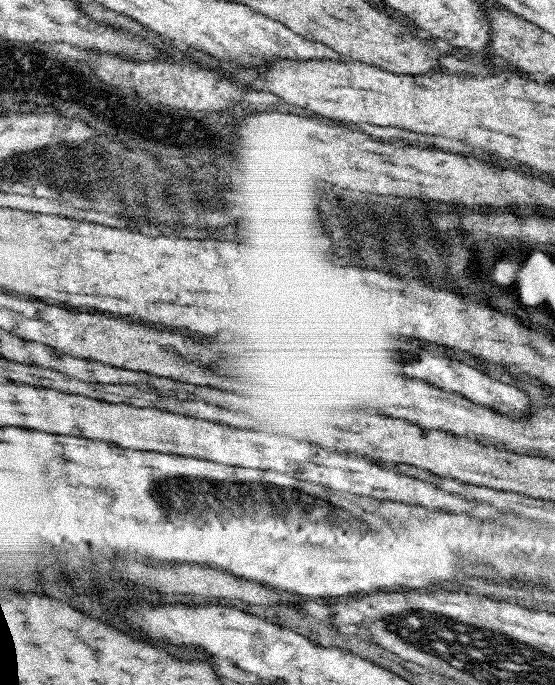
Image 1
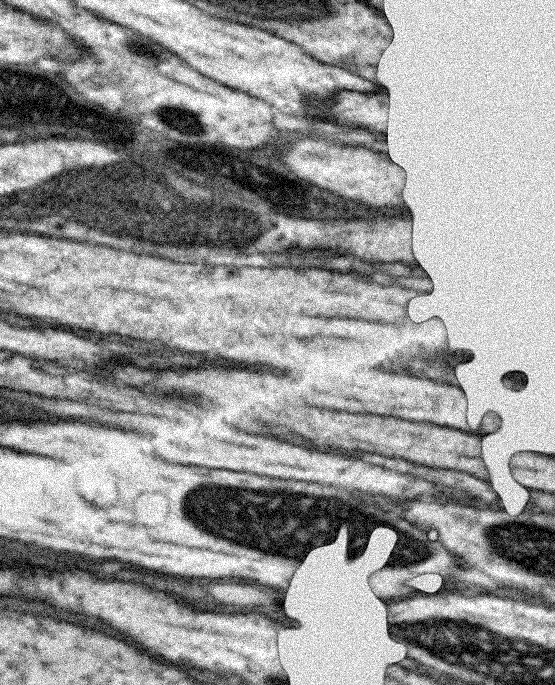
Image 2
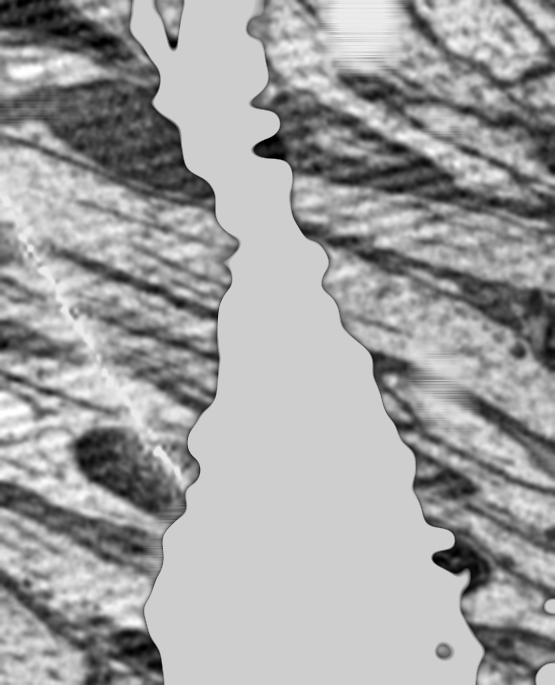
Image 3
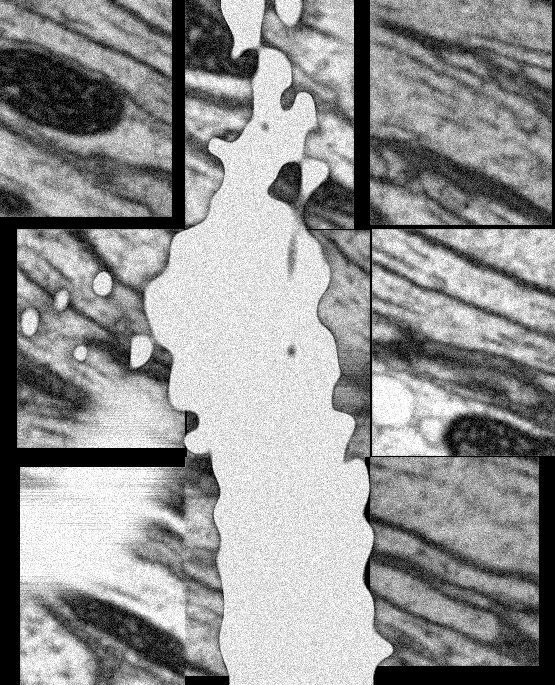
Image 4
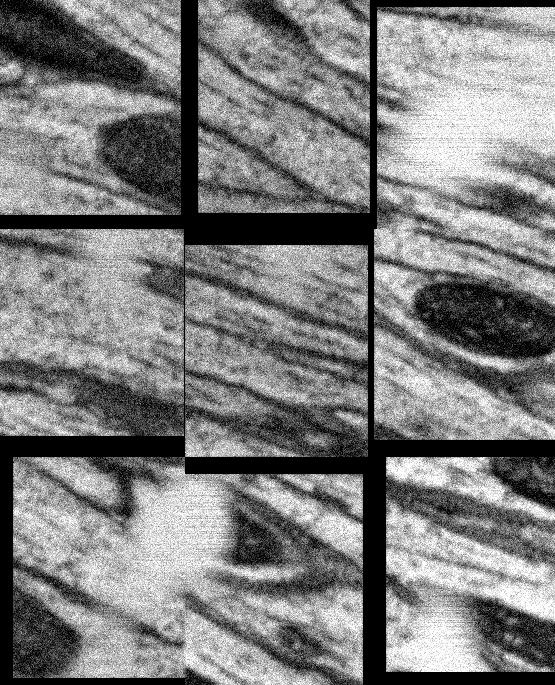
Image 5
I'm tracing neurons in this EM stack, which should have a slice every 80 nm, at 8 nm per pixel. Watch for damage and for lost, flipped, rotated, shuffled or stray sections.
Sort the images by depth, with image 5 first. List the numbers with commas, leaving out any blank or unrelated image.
5, 4, 3, 2, 1

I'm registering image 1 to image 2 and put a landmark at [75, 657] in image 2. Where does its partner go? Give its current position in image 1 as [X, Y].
[43, 639]

